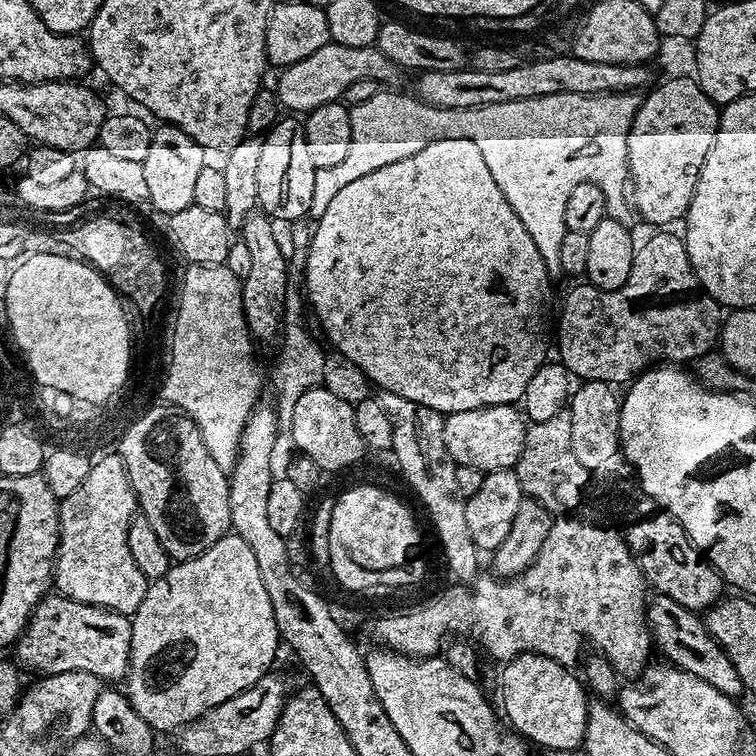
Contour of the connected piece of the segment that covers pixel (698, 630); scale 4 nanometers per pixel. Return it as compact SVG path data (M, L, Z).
M657 593L646 606L645 616L648 619L648 629L652 635L653 645L655 649L667 660L673 667L678 667L686 673L694 674L696 678L701 678L702 681L707 682L710 686L714 686L722 694L738 698L739 695L745 691L743 682L738 676L734 664L730 662L729 656L722 650L716 639L709 634L708 628L705 626L703 619L697 614L690 611L688 608L682 606L678 602L674 602L672 598L666 598L665 595Z

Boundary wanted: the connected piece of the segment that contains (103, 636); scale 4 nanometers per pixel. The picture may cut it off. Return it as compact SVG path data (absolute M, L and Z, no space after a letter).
M48 594L33 610L24 633L14 645L14 651L15 659L25 669L28 667L40 672L36 674L53 676L63 672L89 672L101 682L123 681L131 662L131 641L132 622L125 613L86 602L74 602L59 594Z

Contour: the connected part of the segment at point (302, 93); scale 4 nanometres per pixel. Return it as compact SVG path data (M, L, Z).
M330 42L322 46L322 50L314 50L310 58L302 58L302 62L294 62L288 68L283 69L279 75L280 81L274 84L276 99L287 111L288 108L292 111L289 113L307 114L318 106L337 103L353 82L392 80L398 75L398 69L396 64L390 62L390 58L386 58L386 54L382 54L375 46L363 48Z

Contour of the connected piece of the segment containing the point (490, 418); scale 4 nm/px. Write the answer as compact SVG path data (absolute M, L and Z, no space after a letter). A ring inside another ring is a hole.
M499 404L478 410L450 412L444 417L446 450L457 465L478 466L478 470L485 473L503 468L515 469L523 454L529 425L523 411L516 404Z

